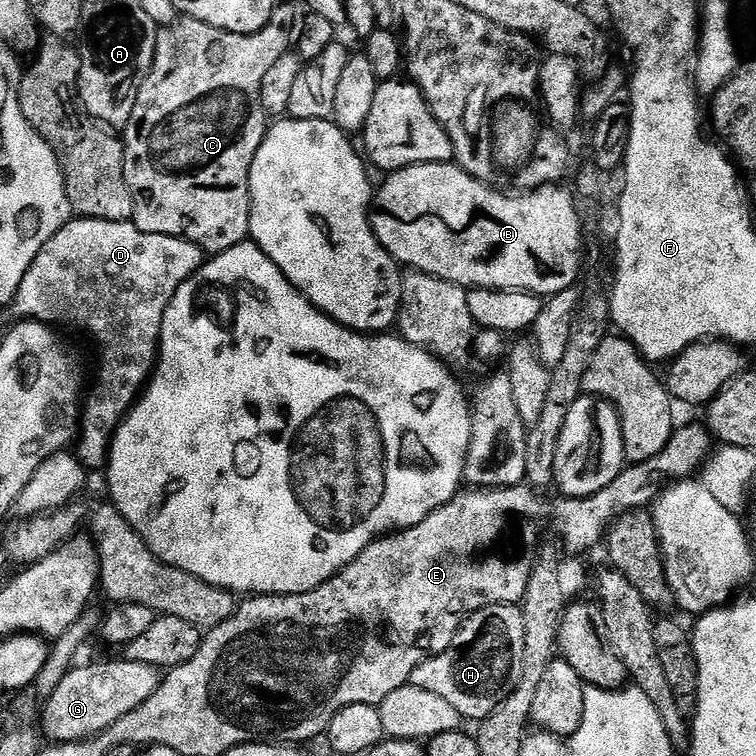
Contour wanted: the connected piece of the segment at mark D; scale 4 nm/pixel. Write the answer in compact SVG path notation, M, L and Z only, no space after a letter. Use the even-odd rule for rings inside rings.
M73 218L50 238L50 242L46 242L46 246L42 246L42 250L38 250L38 258L34 258L30 270L26 270L26 278L22 278L22 286L18 286L10 312L20 320L38 320L49 326L73 324L96 343L96 352L100 355L100 369L96 372L96 381L93 384L91 381L87 389L78 425L78 439L74 444L75 455L85 469L105 467L116 427L152 379L156 357L160 354L162 318L174 294L178 294L180 287L205 263L204 249L180 236L146 234L127 220L106 222Z

